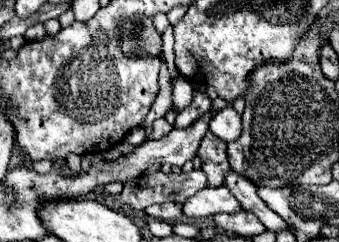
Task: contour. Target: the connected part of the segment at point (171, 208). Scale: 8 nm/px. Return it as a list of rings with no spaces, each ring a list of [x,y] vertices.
[[[168,202],[168,204],[158,204],[158,206],[148,206],[144,210],[150,218],[164,220],[164,222],[174,222],[176,218],[182,216],[182,204],[178,202]]]

